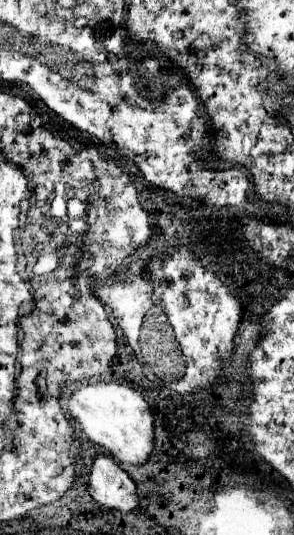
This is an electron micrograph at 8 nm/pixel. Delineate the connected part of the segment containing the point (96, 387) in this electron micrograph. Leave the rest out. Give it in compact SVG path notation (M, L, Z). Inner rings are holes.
M112 381L76 383L76 387L64 395L64 403L84 435L92 443L110 451L116 459L136 465L152 451L152 411L138 391Z

